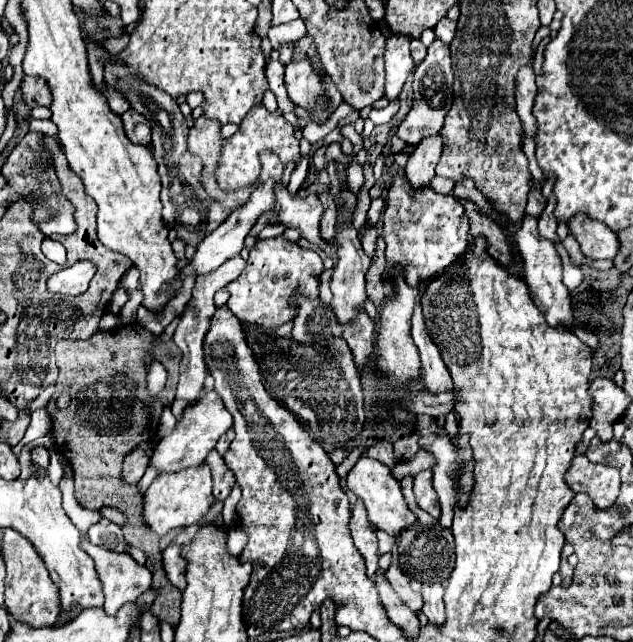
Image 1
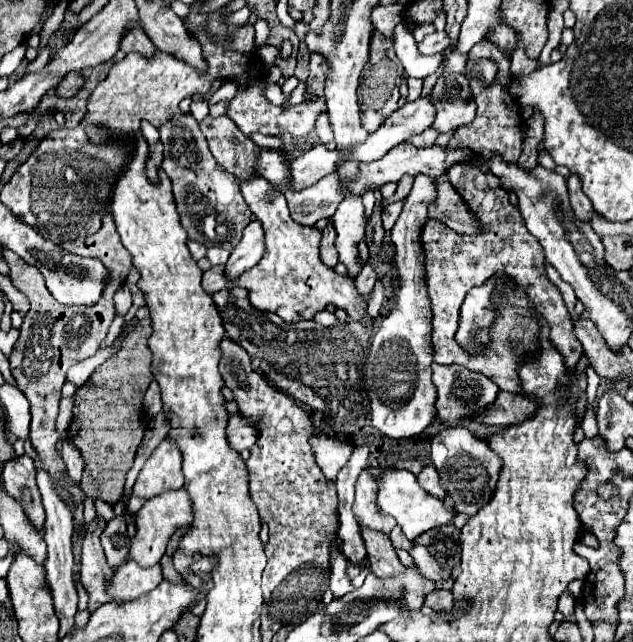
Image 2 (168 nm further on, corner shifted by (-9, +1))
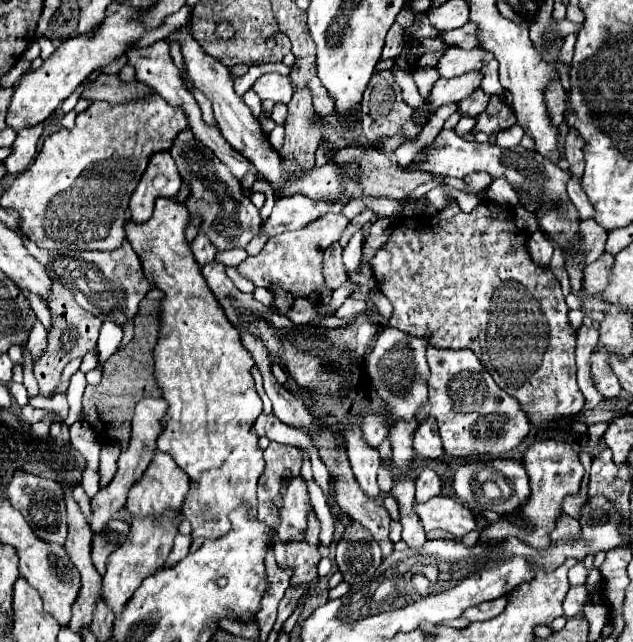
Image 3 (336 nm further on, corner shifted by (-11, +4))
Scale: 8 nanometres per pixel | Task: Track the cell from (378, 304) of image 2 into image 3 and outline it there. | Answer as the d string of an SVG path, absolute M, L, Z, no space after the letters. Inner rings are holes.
M347 299L344 304L336 311L335 316L344 318L348 321L353 320L359 314L367 311L367 303L364 301Z

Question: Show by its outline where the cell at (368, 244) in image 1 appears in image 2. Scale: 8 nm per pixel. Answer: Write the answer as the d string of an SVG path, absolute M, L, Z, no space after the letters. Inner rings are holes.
M396 201L396 203L390 203L384 213L382 213L382 221L384 221L384 229L390 231L394 227L394 221L398 219L398 213L402 211L402 201Z

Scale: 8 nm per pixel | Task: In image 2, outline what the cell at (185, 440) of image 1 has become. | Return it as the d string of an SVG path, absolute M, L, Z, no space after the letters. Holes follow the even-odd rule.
M164 439L150 459L144 463L132 495L150 499L162 491L168 489L178 489L184 485L184 475L182 475L182 451L178 449L176 441Z

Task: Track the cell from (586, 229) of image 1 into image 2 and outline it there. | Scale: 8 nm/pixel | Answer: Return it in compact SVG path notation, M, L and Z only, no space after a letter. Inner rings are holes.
M570 175L570 179L568 179L568 193L570 193L570 205L572 205L572 209L574 209L574 215L576 215L580 221L590 223L590 219L592 219L592 215L594 215L596 211L594 211L594 207L590 205L590 199L582 193L580 181L578 181L578 177L574 177L574 175Z

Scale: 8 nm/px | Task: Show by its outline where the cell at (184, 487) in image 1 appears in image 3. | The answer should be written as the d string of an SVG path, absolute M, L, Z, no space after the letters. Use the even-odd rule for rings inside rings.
M132 520L132 528L130 528L126 542L116 552L112 552L108 556L108 562L106 562L108 570L104 574L104 588L102 588L104 590L104 602L114 612L116 618L124 610L126 602L134 596L134 592L142 584L142 580L164 568L166 558L172 550L172 540L174 540L176 532L178 532L176 526L168 526L168 522L156 524L156 522L136 522L136 520Z

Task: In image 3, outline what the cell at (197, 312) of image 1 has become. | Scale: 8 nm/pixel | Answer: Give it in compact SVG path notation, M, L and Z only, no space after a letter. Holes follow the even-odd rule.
M292 194L276 200L276 206L272 210L272 216L262 224L262 232L276 236L286 230L300 230L308 222L314 222L316 218L332 212L340 214L344 204L348 204L350 198L346 194L340 194L338 200L312 200L304 194Z

